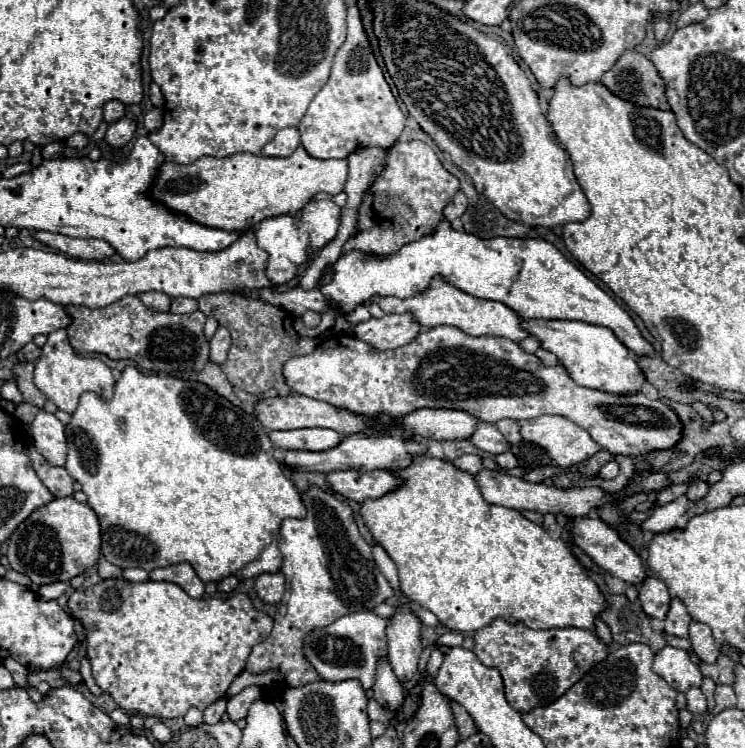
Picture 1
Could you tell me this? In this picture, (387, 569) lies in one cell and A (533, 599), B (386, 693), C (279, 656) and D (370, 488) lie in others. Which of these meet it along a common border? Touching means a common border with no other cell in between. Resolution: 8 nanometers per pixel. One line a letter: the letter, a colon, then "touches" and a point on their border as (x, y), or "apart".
A: touches (394, 562)
B: apart
C: touches (381, 572)
D: apart

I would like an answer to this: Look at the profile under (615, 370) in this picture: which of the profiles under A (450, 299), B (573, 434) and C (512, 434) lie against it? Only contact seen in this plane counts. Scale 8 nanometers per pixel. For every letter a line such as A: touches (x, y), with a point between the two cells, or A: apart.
A: touches (526, 328)
B: apart
C: apart

